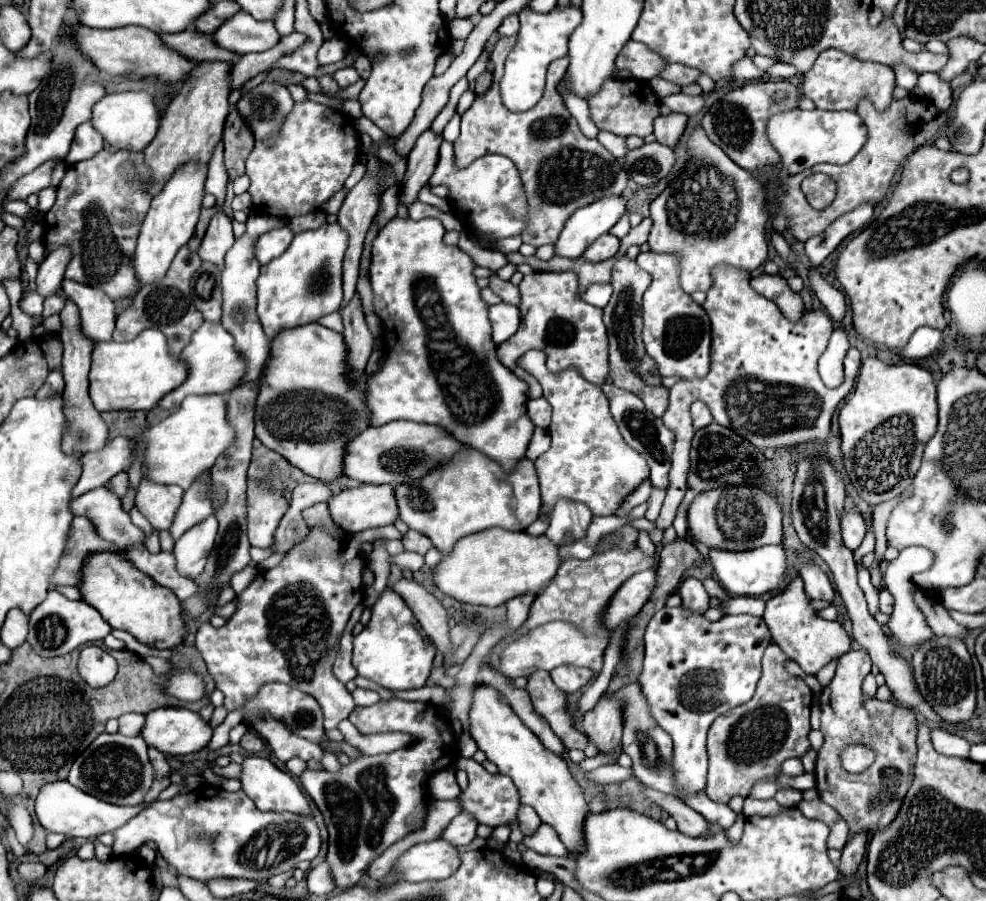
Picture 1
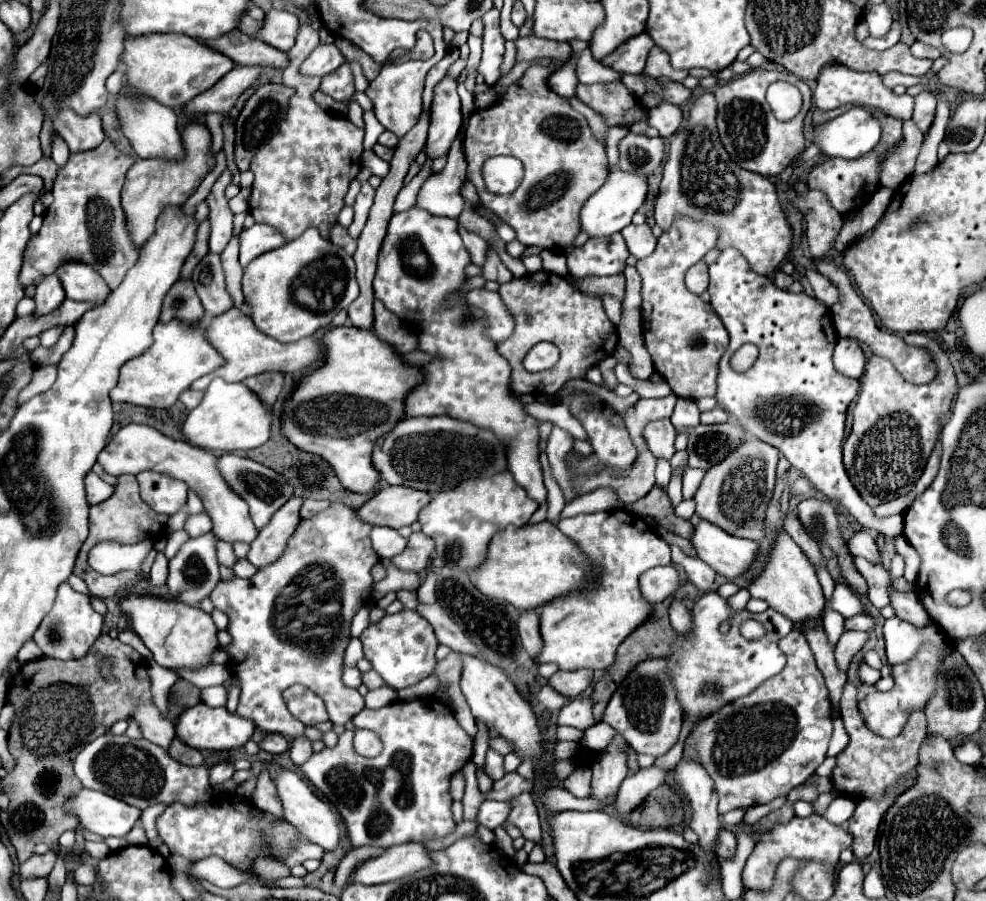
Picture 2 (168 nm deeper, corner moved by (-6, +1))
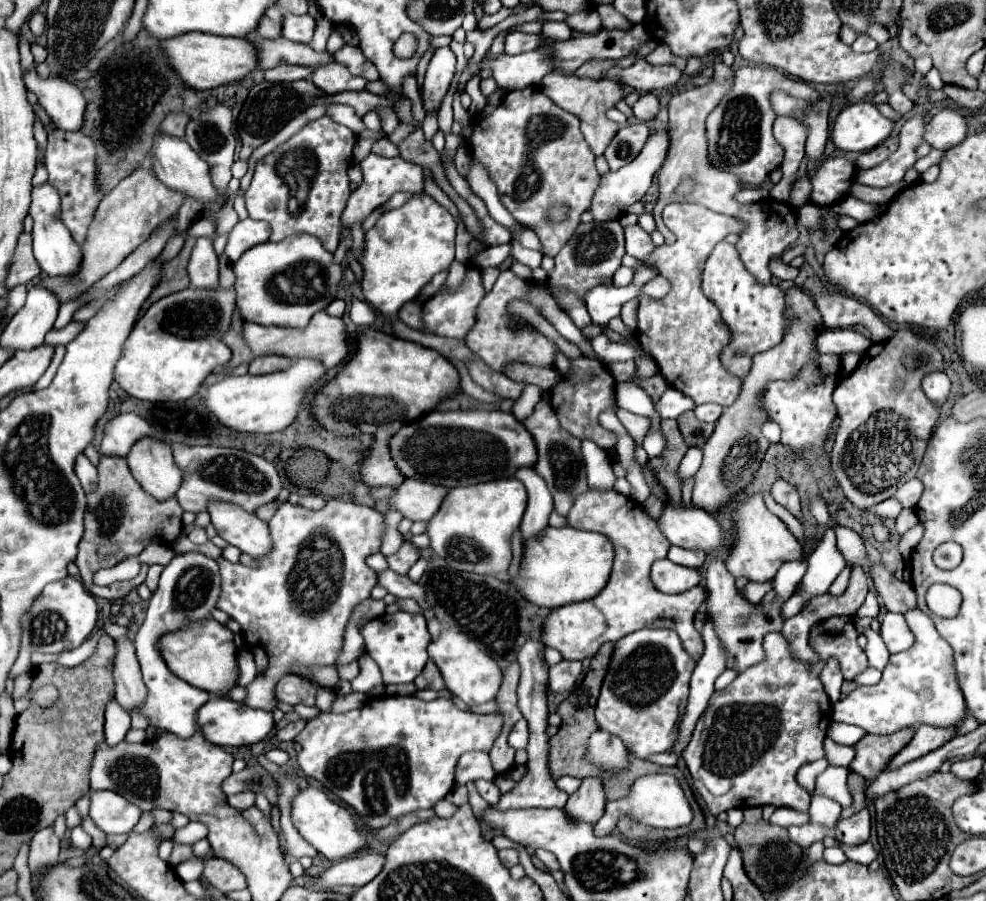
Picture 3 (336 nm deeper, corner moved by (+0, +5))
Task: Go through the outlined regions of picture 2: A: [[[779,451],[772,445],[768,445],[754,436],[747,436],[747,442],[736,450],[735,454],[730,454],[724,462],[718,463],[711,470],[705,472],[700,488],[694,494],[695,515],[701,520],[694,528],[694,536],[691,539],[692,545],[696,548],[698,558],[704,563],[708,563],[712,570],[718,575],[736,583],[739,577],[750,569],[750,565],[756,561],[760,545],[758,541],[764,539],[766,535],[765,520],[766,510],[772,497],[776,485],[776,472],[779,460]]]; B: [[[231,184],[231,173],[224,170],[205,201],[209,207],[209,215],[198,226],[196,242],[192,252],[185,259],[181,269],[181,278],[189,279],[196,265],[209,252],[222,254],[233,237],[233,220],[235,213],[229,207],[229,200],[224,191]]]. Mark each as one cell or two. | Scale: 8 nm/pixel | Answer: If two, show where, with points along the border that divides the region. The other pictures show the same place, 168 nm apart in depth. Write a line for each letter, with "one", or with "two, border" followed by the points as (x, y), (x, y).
A: two, border (701, 520), (707, 520), (730, 534), (757, 541)
B: two, border (207, 217), (209, 222), (209, 251)

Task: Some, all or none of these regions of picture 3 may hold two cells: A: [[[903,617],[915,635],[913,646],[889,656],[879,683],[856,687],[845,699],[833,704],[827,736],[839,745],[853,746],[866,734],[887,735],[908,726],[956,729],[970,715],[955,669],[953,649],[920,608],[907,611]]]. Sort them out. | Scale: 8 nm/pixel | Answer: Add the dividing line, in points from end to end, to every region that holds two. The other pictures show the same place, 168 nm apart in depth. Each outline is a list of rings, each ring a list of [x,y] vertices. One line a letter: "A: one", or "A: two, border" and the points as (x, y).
A: two, border (831, 720), (854, 724), (867, 733)

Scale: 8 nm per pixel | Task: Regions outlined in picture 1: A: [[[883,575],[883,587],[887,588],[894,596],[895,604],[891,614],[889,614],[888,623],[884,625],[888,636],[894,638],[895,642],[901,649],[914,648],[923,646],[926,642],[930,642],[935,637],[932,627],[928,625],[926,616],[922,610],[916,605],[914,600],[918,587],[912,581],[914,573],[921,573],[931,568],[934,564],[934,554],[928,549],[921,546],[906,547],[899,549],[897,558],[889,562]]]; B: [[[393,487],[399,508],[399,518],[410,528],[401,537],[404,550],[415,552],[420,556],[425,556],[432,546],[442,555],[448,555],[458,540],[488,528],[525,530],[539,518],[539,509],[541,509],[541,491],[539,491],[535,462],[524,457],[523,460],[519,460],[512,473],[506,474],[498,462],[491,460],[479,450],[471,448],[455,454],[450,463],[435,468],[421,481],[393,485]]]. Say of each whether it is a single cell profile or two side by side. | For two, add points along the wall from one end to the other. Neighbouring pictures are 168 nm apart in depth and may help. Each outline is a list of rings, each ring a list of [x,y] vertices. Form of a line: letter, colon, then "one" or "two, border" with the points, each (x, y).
A: one
B: two, border (410, 529), (420, 531), (433, 545)

